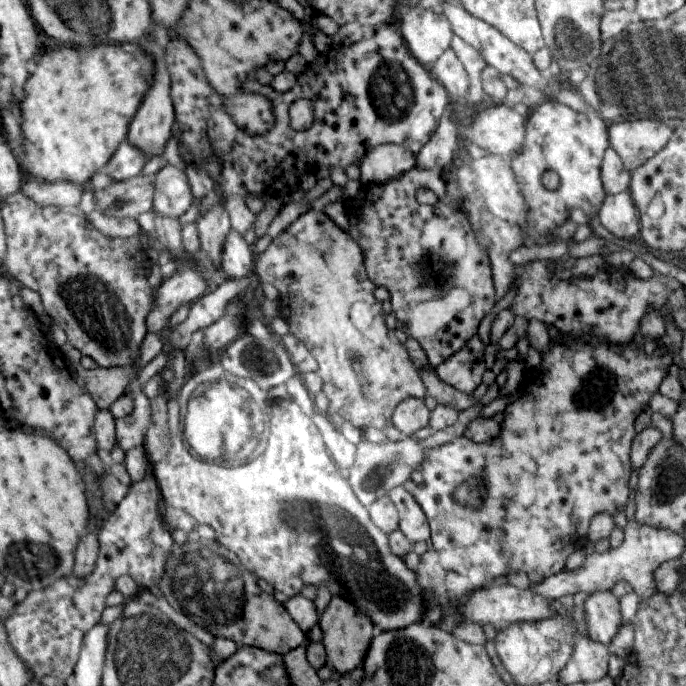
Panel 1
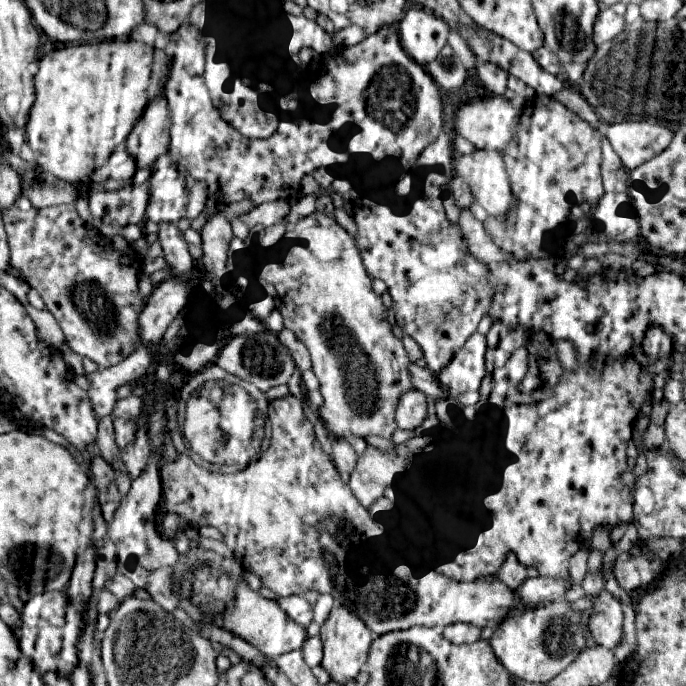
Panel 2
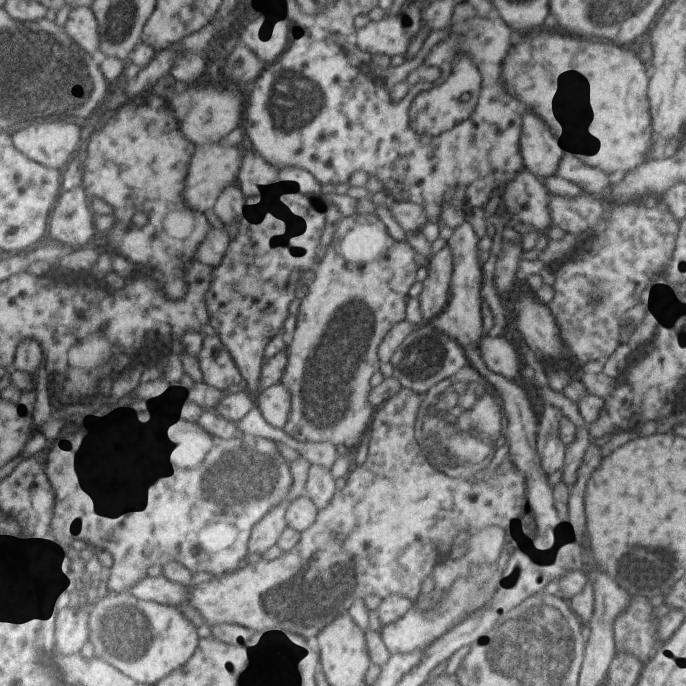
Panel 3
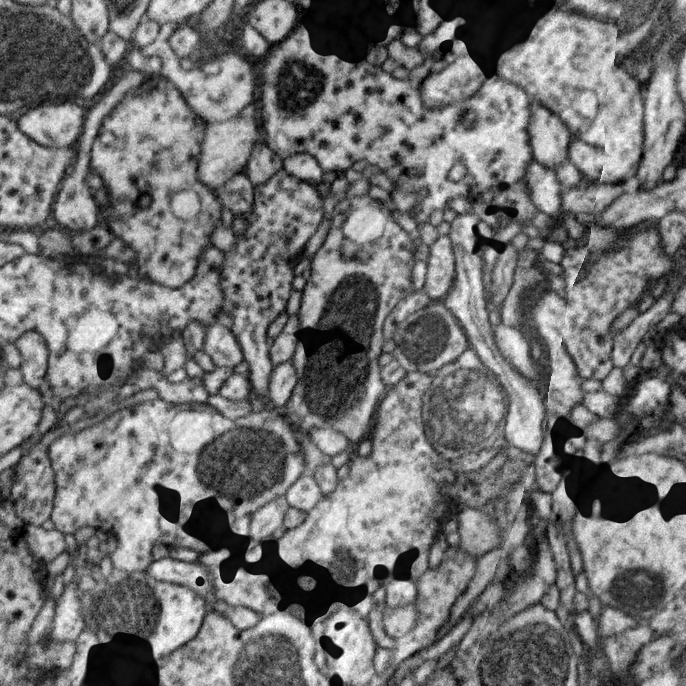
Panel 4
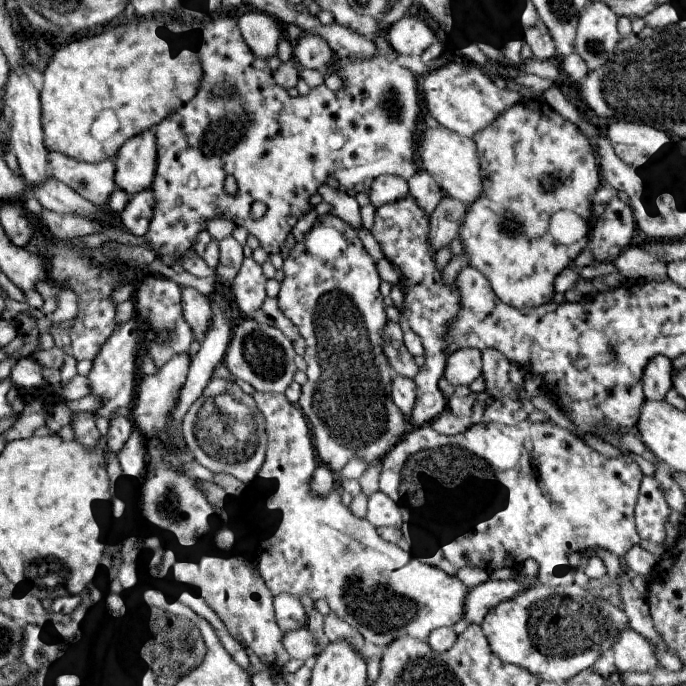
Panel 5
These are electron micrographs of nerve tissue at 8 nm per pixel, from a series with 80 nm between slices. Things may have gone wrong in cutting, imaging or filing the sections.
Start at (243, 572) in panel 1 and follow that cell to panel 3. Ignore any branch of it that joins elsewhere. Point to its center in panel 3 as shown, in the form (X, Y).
(417, 631)

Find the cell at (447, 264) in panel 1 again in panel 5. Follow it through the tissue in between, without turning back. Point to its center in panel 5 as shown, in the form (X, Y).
(401, 228)

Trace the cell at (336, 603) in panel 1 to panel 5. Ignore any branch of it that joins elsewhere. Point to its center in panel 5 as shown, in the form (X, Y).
(338, 680)

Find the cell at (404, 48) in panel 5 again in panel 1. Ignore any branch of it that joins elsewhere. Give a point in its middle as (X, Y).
(427, 36)

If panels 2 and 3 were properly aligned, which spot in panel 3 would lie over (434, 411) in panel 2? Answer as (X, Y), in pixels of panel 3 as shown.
(251, 411)

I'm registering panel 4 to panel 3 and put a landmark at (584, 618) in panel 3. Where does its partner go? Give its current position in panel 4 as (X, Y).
(580, 636)

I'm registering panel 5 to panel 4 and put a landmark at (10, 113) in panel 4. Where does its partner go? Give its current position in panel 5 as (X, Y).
(679, 131)

